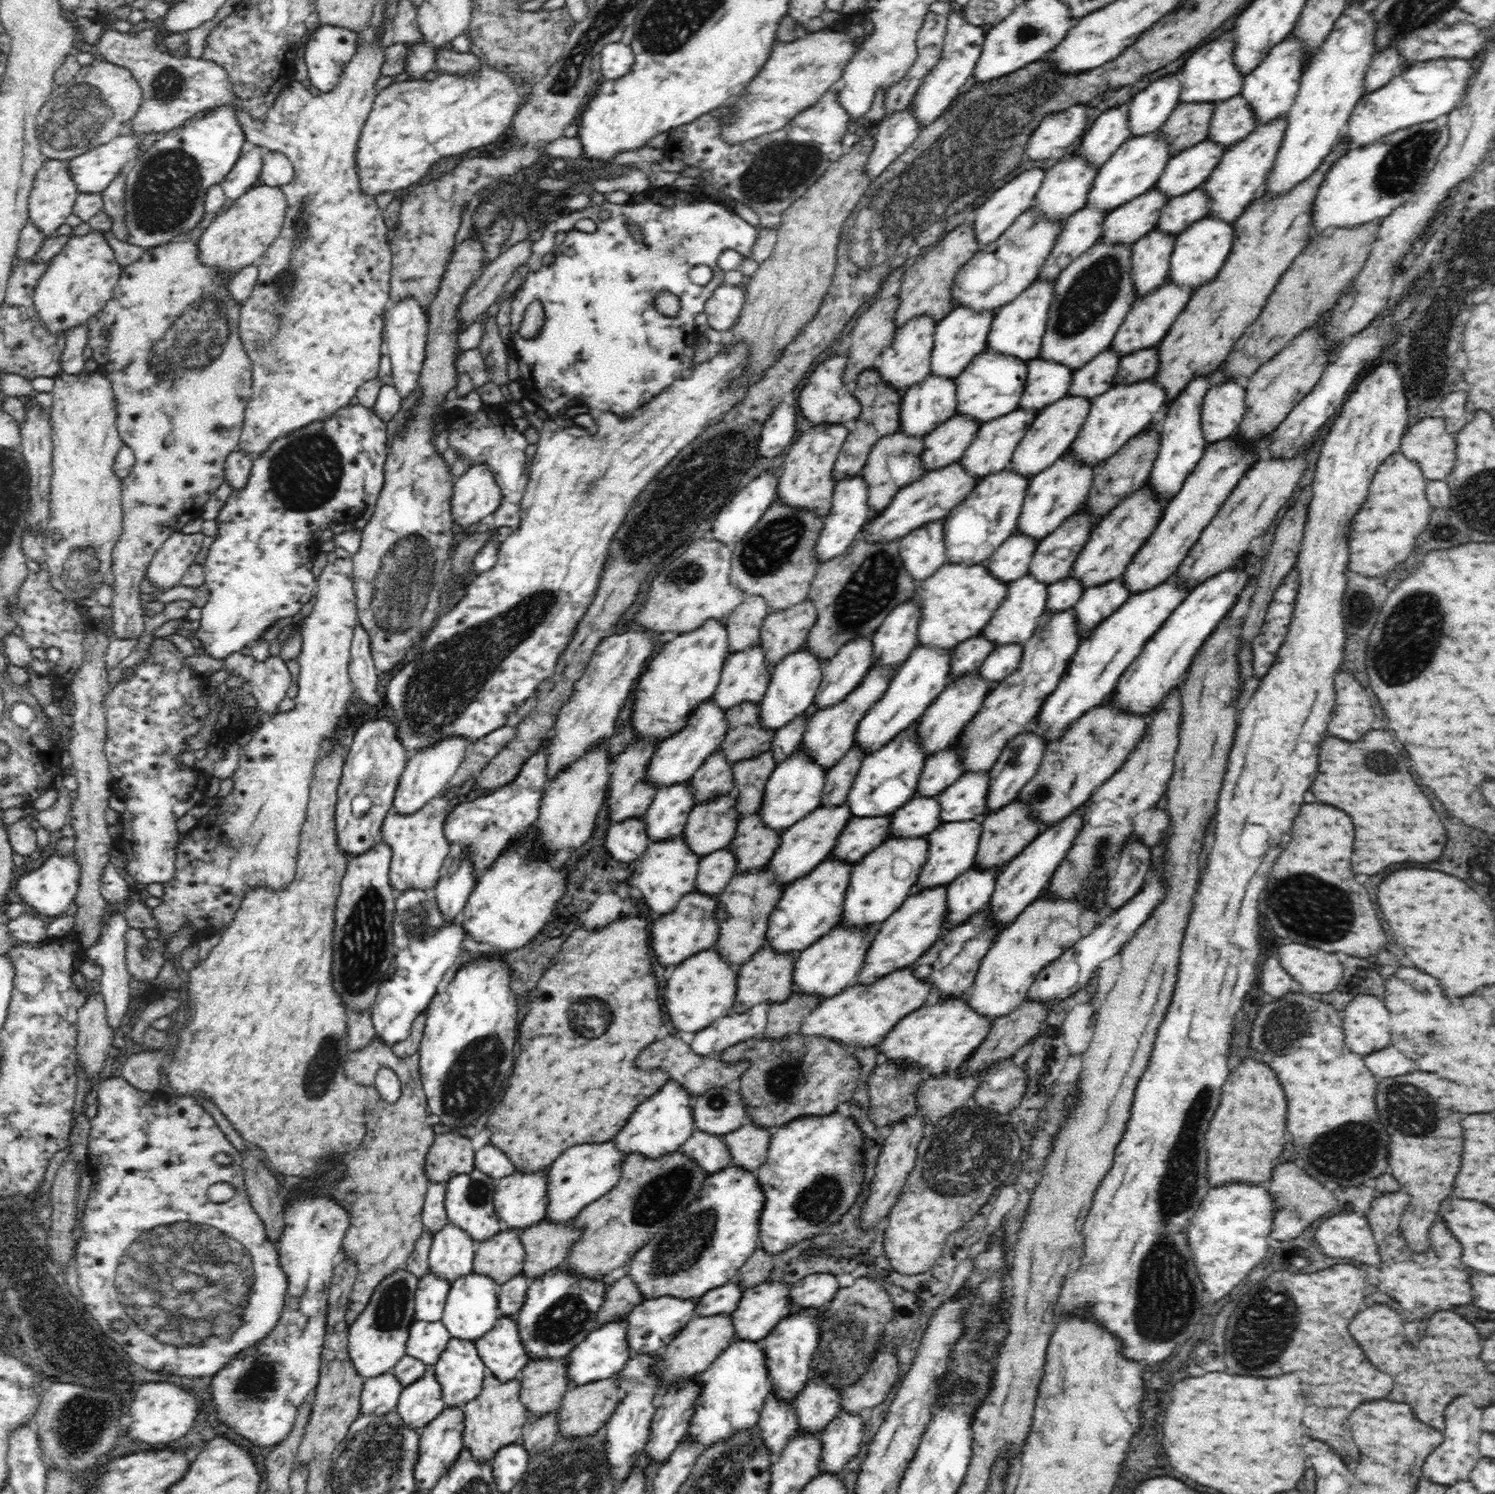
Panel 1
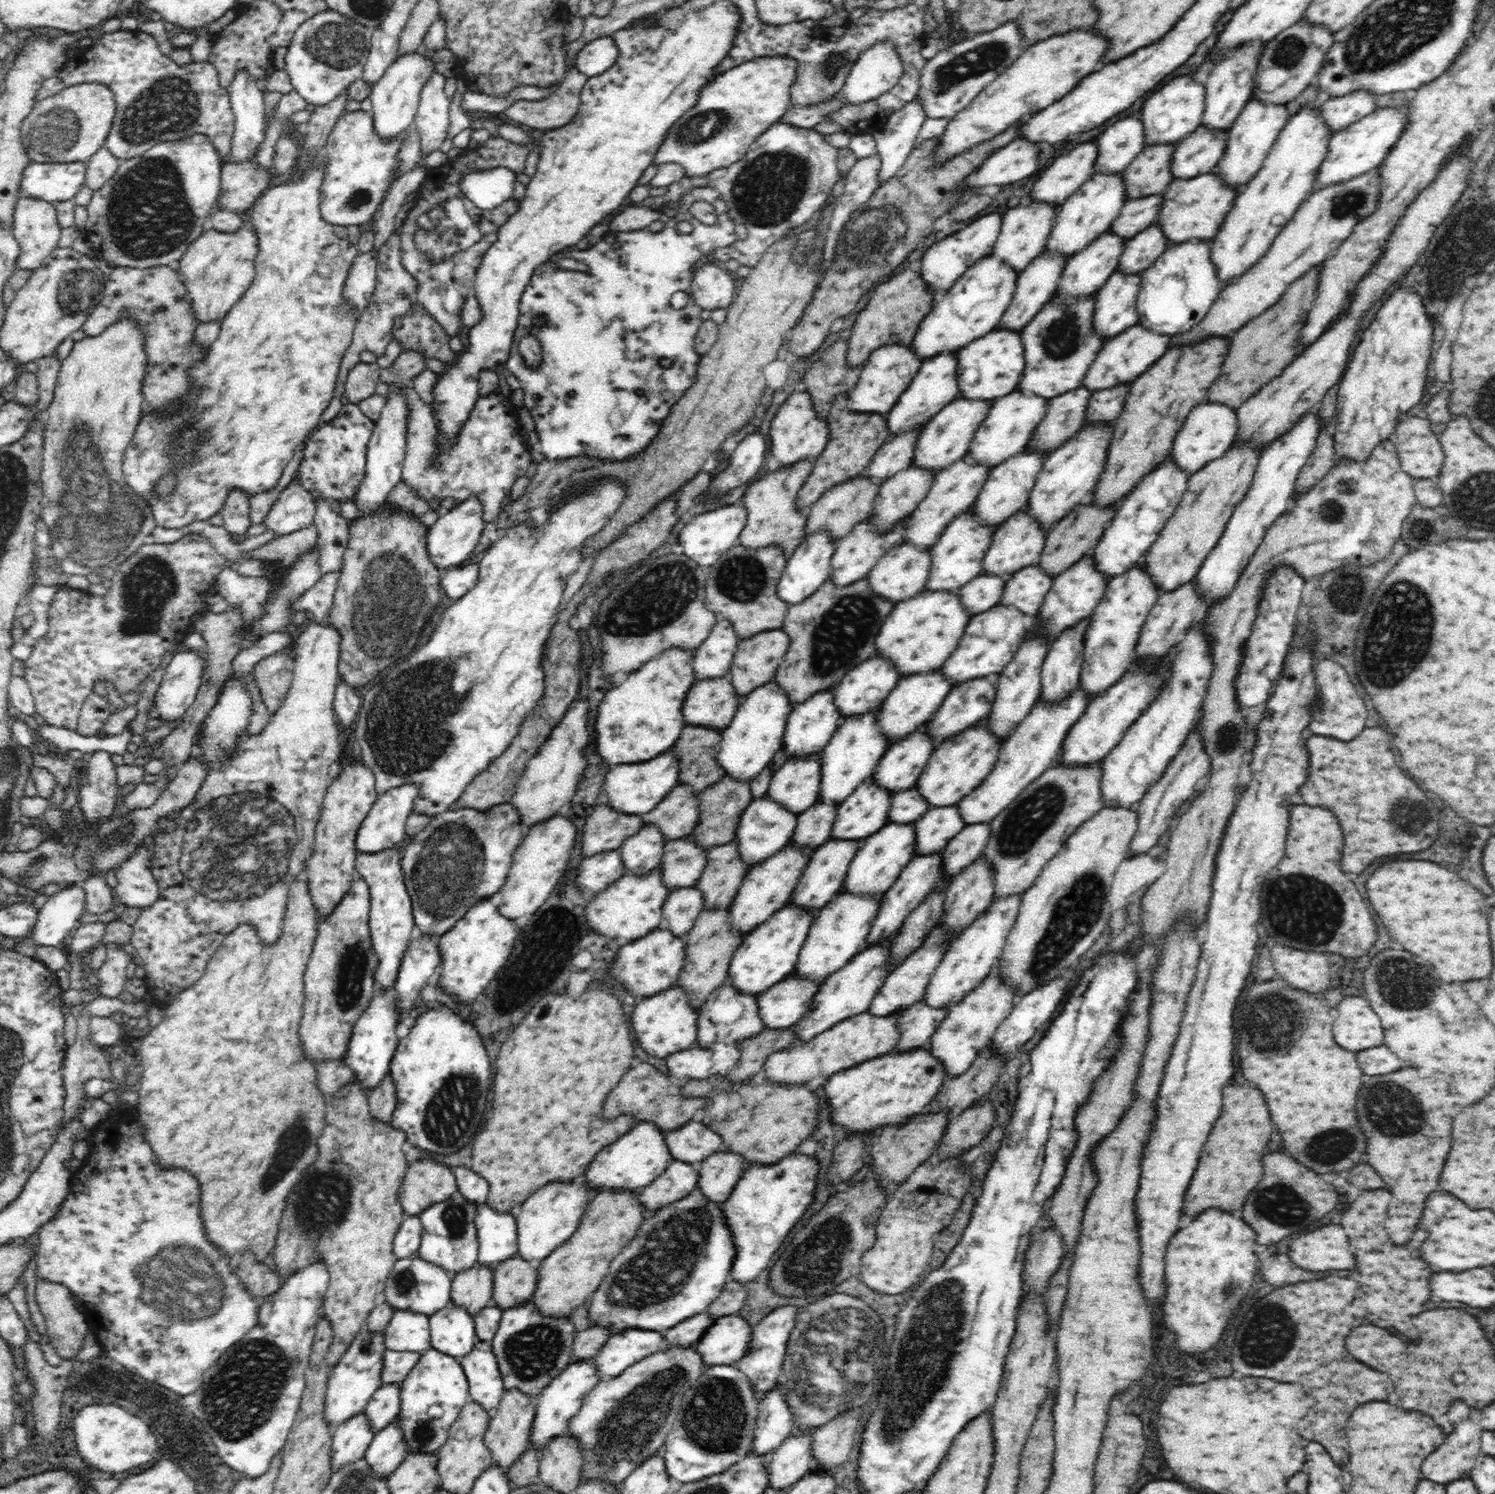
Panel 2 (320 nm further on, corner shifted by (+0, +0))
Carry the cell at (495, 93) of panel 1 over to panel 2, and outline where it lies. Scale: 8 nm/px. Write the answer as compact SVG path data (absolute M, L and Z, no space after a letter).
M361 109L340 116L323 146L324 154L328 155L328 164L327 174L323 178L320 189L320 214L327 222L346 228L364 224L364 222L368 223L371 220L390 190L392 182L395 182L395 174L399 173L399 150L406 137L407 131L398 135L396 139L380 139L373 116Z

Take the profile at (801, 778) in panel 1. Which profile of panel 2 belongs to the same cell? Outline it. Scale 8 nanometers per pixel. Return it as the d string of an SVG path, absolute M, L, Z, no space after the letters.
M770 795L752 800L740 817L734 838L740 858L752 867L757 863L764 862L764 859L770 858L776 852L780 852L784 846L791 843L797 822L798 814L787 810L786 806L776 802Z

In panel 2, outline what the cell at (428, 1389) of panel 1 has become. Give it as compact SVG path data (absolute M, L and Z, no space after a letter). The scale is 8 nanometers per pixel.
M396 1418L386 1429L376 1432L364 1458L370 1463L375 1478L387 1478L406 1456L408 1448L404 1443L404 1432L399 1418Z

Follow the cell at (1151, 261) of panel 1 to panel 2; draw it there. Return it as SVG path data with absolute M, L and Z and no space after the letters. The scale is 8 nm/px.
M1116 270L1098 291L1094 326L1103 335L1104 341L1114 338L1116 334L1122 334L1124 330L1138 323L1136 298L1142 275L1143 272L1124 274Z

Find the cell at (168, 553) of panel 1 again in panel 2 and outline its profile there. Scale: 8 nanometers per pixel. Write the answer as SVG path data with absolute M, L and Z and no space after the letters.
M188 534L171 544L140 546L130 558L109 570L111 580L104 596L84 594L83 590L61 587L50 606L50 632L42 642L33 644L24 656L24 678L33 694L37 714L47 724L75 731L80 708L98 680L112 682L119 694L134 692L154 672L166 650L178 642L180 633L186 632L194 614L201 614L207 604L206 596L224 570L226 558L214 549L208 538Z

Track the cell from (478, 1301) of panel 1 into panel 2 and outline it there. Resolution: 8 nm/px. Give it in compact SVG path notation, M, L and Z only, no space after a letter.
M448 1303L429 1317L431 1348L459 1359L479 1341L470 1310L458 1303Z

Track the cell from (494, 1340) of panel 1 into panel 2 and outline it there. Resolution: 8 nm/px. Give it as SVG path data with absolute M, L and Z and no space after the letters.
M478 1341L470 1354L458 1359L469 1384L470 1398L493 1411L504 1394L504 1383L491 1341Z

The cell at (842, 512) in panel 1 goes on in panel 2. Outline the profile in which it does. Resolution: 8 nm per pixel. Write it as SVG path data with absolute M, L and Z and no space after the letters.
M816 531L812 535L808 535L796 548L794 554L787 559L787 565L778 584L779 598L782 598L784 603L790 606L803 602L808 596L812 596L829 578L831 558L835 553L836 546L837 542L832 539L832 535L828 531Z

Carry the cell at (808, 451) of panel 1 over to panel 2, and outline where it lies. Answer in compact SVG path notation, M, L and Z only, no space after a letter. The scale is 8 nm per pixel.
M801 459L800 462L794 462L788 467L766 472L760 480L754 481L748 487L741 500L748 510L748 517L740 534L740 547L758 549L780 544L787 559L794 554L796 548L807 537L808 509L799 507L799 490L804 482L807 482L814 465L813 460Z

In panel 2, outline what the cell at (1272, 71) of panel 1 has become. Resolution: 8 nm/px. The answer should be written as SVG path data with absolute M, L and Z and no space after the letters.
M1258 98L1248 101L1234 125L1227 132L1228 138L1224 154L1217 164L1216 170L1222 176L1223 182L1236 189L1241 189L1243 185L1250 182L1253 175L1264 164L1264 159L1268 156L1289 118L1290 114L1286 109L1286 104L1264 102L1263 99Z

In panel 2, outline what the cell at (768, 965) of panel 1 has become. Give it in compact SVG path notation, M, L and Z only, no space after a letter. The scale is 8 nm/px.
M728 983L710 993L698 1010L698 1038L695 1046L712 1047L716 1042L742 1042L756 1036L765 1028L758 1011L757 995L742 994Z

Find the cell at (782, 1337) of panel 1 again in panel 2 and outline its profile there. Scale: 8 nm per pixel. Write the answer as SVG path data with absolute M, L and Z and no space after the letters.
M782 1383L774 1390L764 1392L758 1401L752 1451L768 1456L794 1434L795 1425Z

